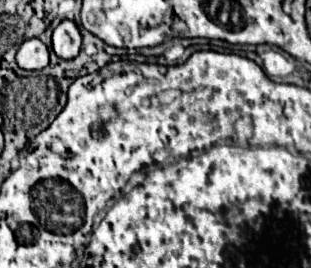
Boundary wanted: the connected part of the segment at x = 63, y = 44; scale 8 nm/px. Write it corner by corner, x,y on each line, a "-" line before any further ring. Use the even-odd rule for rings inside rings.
62,20
54,32
52,32
52,48
56,52
56,56
70,60
74,56
78,56
80,52
80,44
82,44
82,36
78,26
72,20

